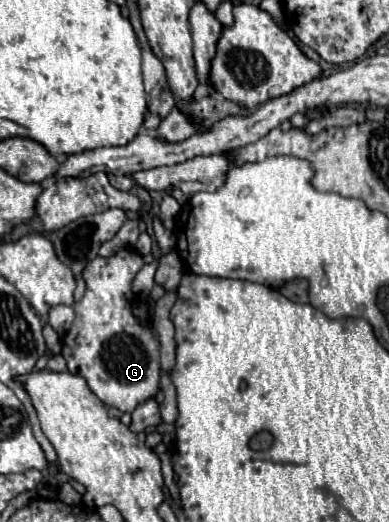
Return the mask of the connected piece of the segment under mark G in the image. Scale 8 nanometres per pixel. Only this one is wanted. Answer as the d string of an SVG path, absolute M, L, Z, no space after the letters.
M119 251L111 257L95 257L85 269L83 279L87 285L87 291L79 303L73 305L75 309L75 321L71 329L63 337L63 357L67 361L67 367L71 373L81 375L87 379L89 389L109 407L117 407L123 413L131 413L139 403L155 397L159 391L159 341L149 327L141 327L133 313L133 293L131 293L131 281L143 267L143 259L135 251Z

